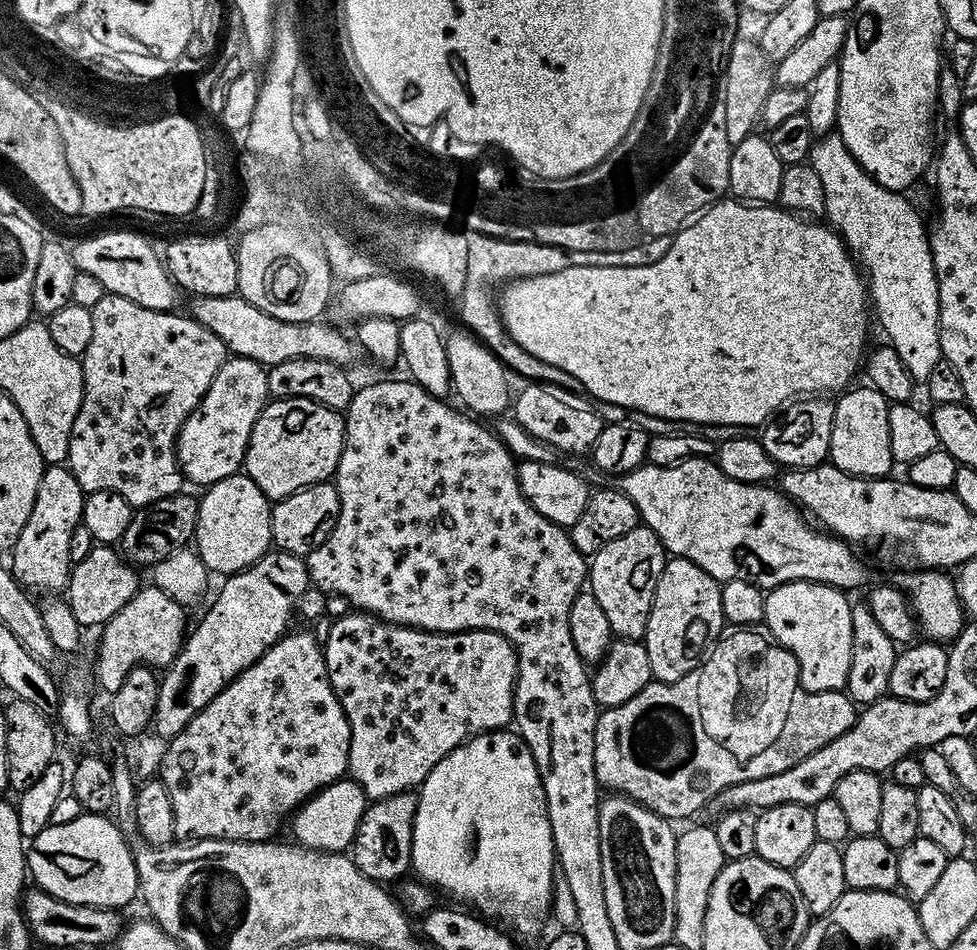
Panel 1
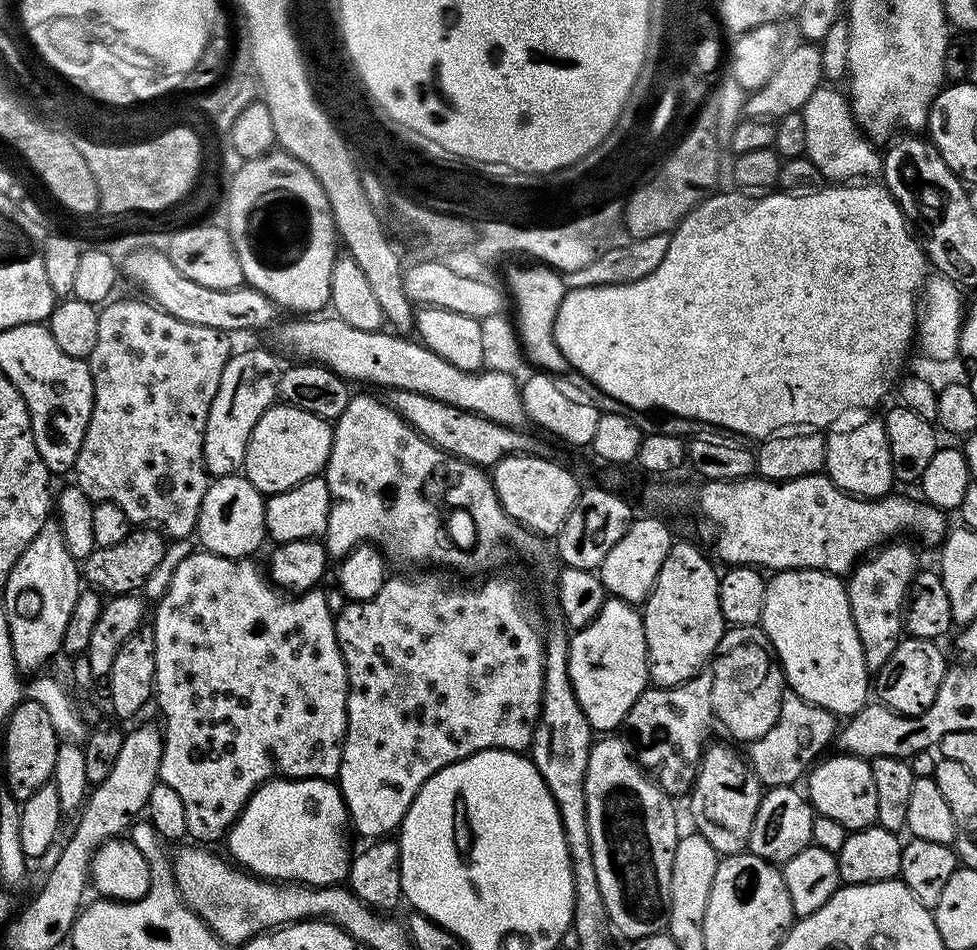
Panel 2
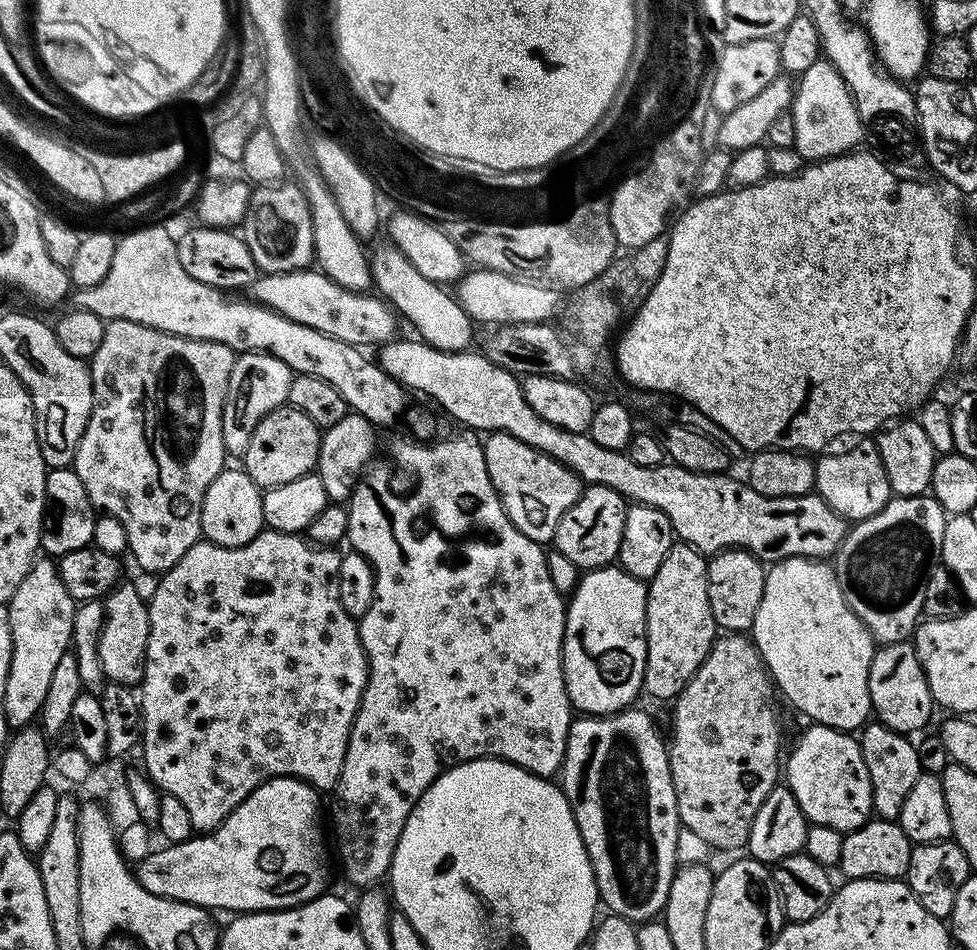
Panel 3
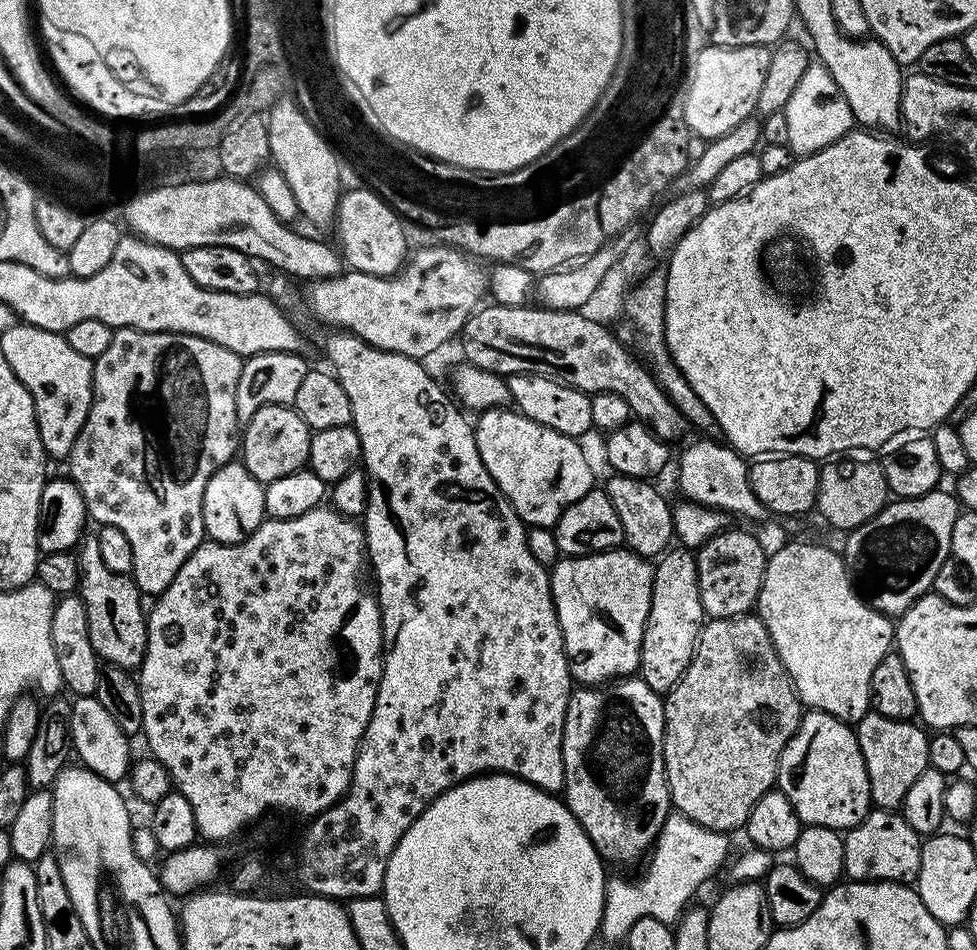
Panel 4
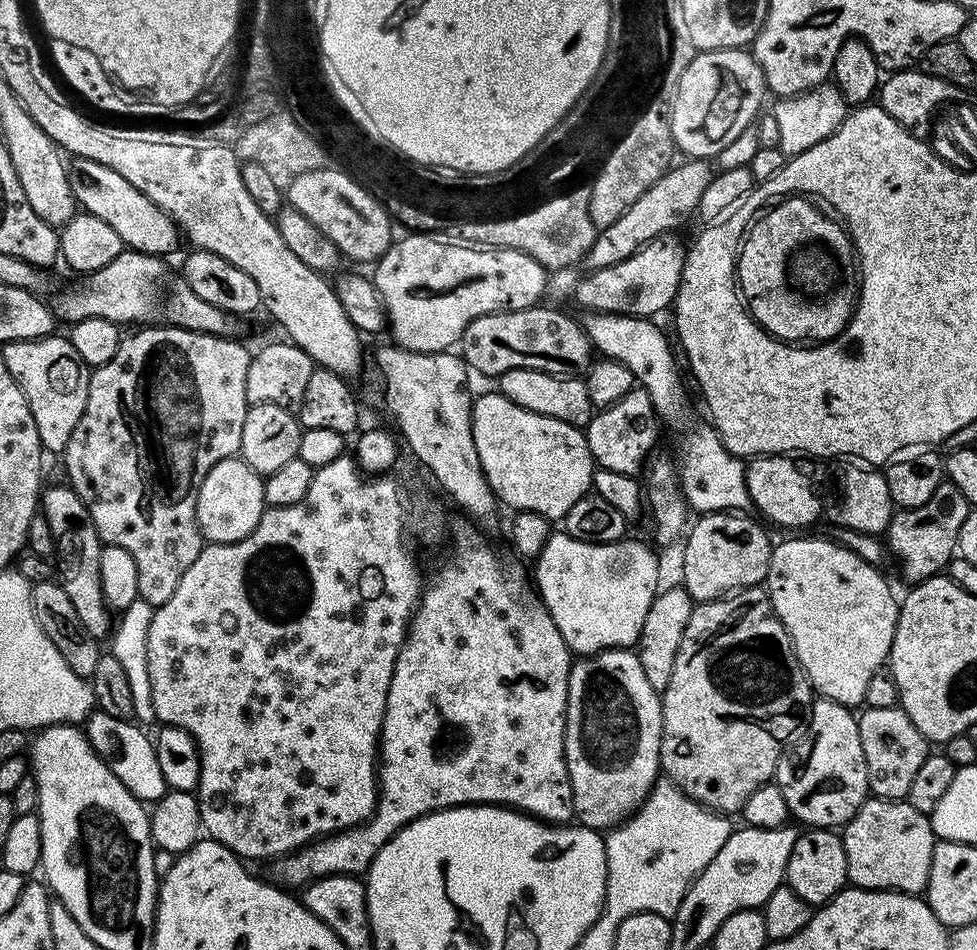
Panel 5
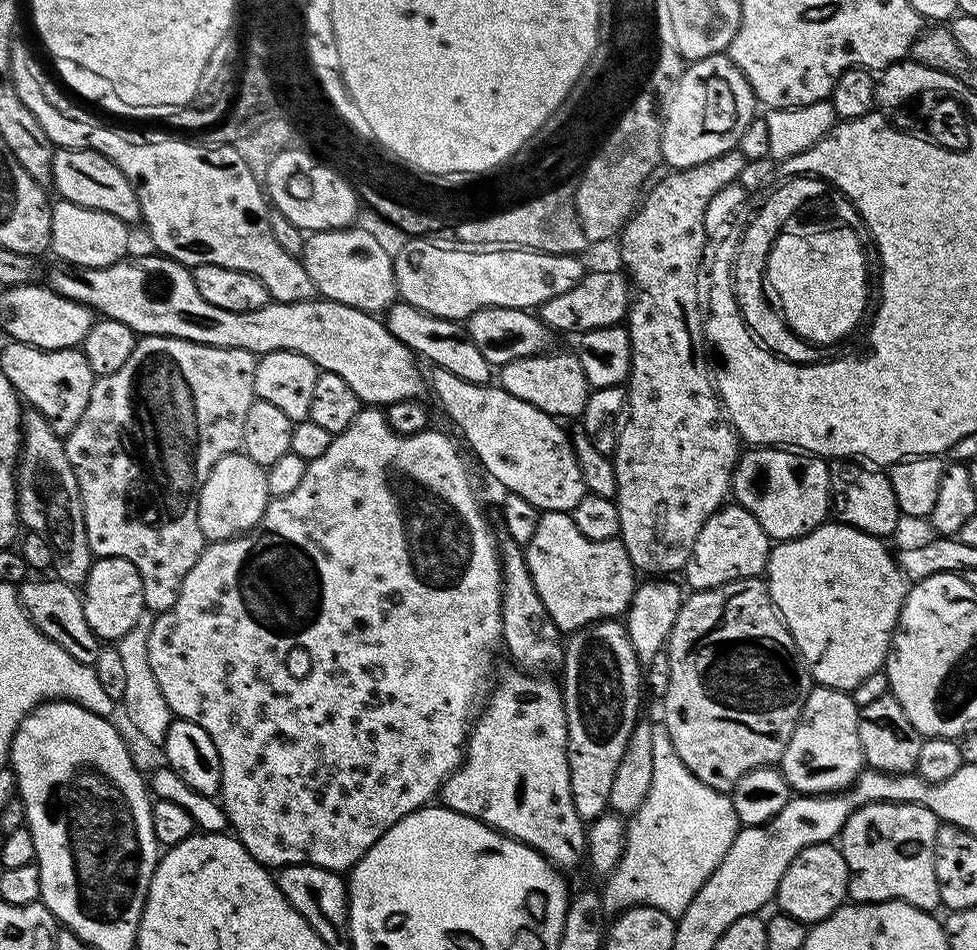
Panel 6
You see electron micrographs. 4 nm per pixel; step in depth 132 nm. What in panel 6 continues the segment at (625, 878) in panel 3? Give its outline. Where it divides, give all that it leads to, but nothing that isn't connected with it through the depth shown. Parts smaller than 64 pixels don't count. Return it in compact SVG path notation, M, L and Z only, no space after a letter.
M619 619L598 620L586 628L567 637L562 669L562 691L564 713L568 719L568 765L570 766L570 790L574 798L574 810L578 810L581 820L591 822L605 815L609 807L610 786L614 772L622 760L627 740L634 730L640 712L640 688L642 692L642 665L636 658L632 644L628 640L625 625Z

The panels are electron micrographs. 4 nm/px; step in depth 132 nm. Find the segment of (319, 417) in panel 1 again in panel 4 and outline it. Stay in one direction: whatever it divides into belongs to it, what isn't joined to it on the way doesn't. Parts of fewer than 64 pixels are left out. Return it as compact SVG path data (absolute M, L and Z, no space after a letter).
M267 404L254 414L242 428L242 463L244 469L261 484L274 478L301 471L308 463L312 432L302 422L296 409L286 404Z

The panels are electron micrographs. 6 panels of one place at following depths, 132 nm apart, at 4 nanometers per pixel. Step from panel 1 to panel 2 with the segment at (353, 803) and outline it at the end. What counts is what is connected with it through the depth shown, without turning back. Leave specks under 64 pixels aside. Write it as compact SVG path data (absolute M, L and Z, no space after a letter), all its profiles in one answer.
M273 778L256 789L240 817L229 828L227 855L241 869L259 876L261 880L302 884L309 888L331 888L343 885L348 878L348 869L352 867L354 852L348 849L348 832L350 836L348 807L340 793L339 783L315 778Z

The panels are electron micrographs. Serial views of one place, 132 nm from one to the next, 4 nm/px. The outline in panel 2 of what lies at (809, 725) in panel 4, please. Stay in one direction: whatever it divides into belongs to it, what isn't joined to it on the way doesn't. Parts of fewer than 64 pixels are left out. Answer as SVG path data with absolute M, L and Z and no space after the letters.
M839 755L832 756L829 760L821 759L807 773L806 795L815 815L834 818L834 822L842 822L842 826L849 830L873 827L878 814L878 790L871 763L863 756Z

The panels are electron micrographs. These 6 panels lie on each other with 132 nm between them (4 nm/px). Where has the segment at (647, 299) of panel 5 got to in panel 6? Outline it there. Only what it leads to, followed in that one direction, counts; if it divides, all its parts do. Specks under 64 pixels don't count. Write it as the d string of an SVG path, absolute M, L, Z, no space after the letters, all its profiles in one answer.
M589 271L573 288L566 290L566 294L557 294L550 298L550 302L541 304L538 309L540 319L556 334L589 332L602 326L621 323L629 315L630 305L634 300L634 288L629 277L623 271L620 272Z

